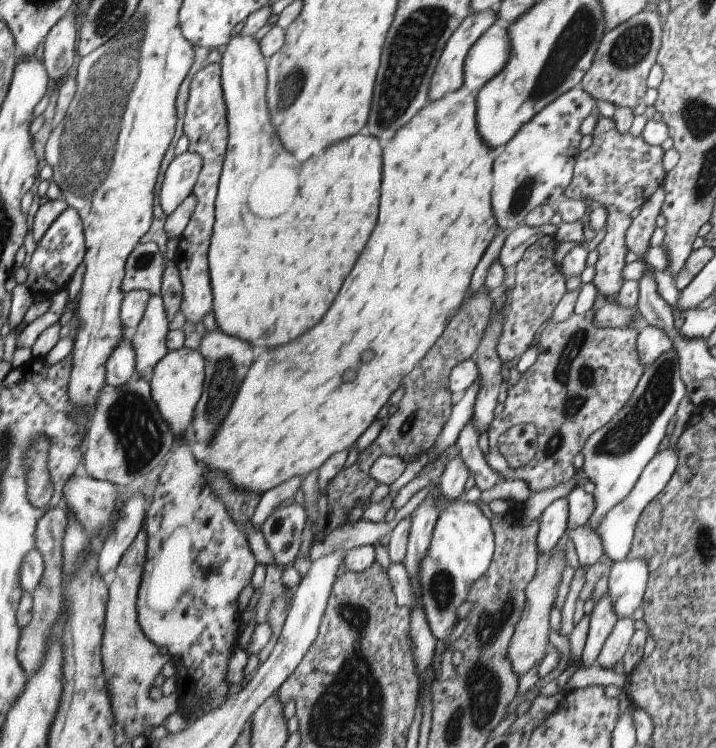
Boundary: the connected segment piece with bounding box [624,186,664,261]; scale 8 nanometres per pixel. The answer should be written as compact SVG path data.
M659 186L640 206L639 214L631 219L627 230L624 232L624 243L627 250L637 254L639 261L643 261L643 254L650 247L649 238L651 238L651 232L655 230L655 216L660 213L663 199L663 186Z

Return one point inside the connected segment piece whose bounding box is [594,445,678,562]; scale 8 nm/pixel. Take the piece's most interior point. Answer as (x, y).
(615, 530)

